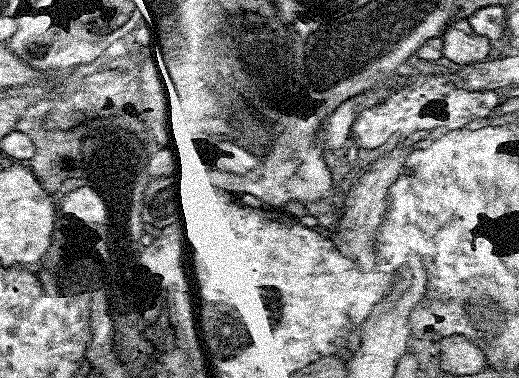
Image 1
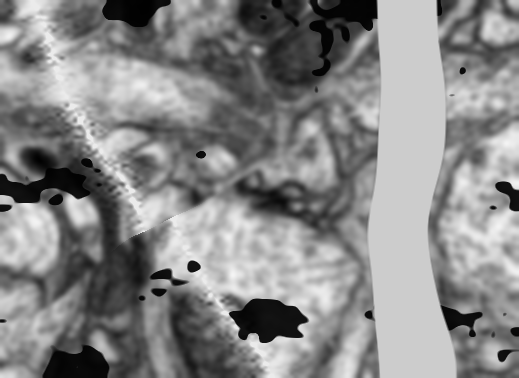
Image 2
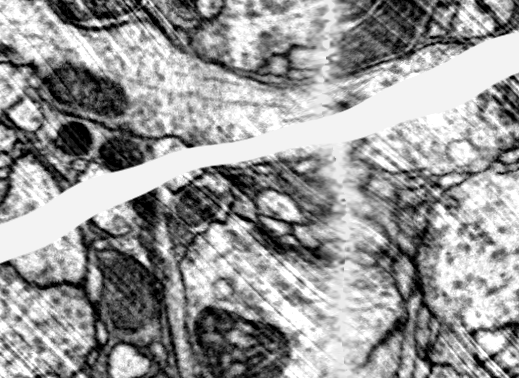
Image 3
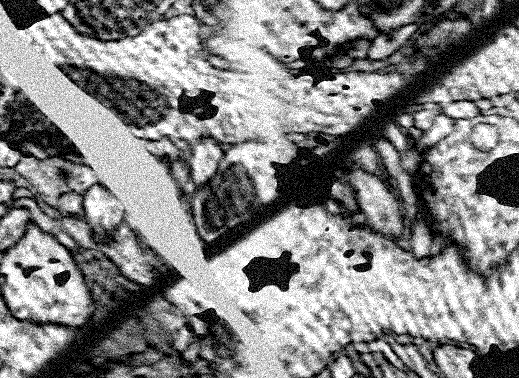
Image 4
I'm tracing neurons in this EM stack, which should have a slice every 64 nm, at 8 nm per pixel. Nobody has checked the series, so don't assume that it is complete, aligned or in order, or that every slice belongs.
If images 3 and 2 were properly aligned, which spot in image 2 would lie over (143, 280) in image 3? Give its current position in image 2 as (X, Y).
(128, 264)

